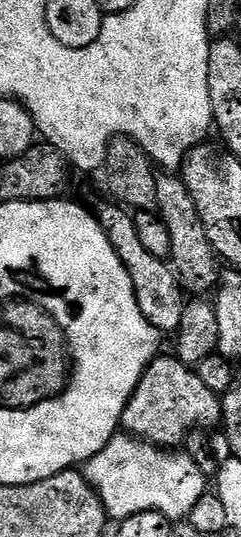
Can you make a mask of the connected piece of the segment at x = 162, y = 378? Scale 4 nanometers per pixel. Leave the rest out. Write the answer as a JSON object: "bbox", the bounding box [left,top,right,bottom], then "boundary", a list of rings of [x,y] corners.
{"bbox":[120,355,221,447],"boundary":[[[157,355],[146,367],[134,395],[126,403],[124,414],[120,420],[123,432],[130,437],[138,437],[142,441],[147,441],[150,445],[161,447],[183,446],[187,433],[200,428],[211,430],[211,425],[221,424],[221,398],[214,391],[206,387],[193,366],[183,365],[180,358],[175,355]]]}

